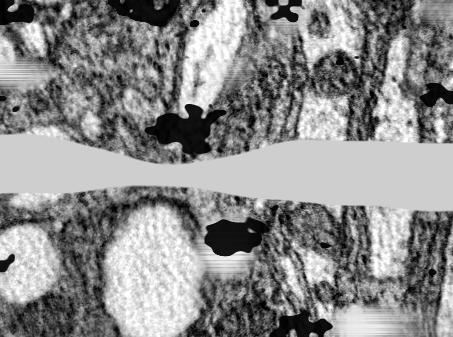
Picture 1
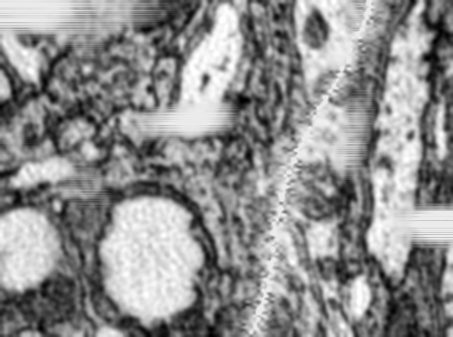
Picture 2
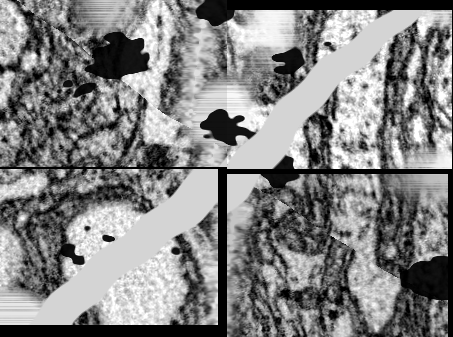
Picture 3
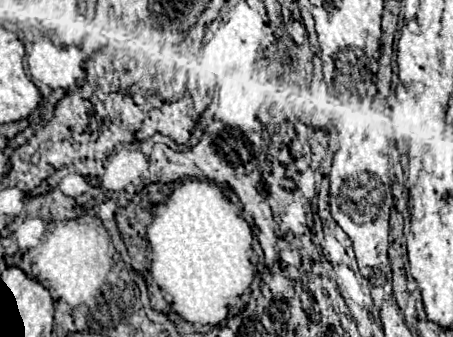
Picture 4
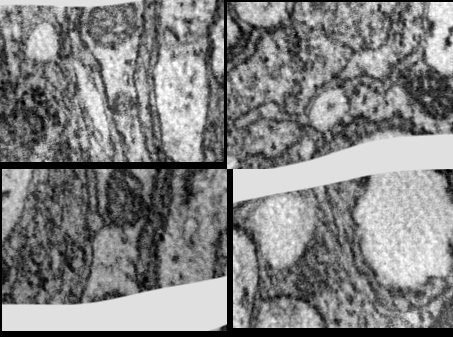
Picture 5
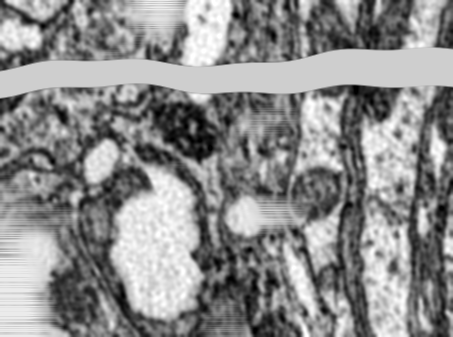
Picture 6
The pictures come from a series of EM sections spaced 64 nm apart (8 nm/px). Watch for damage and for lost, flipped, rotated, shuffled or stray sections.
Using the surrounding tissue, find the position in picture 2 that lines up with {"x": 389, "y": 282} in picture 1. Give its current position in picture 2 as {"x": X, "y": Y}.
{"x": 394, "y": 244}

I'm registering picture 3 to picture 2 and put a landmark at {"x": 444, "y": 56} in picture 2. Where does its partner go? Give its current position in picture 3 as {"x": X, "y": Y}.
{"x": 392, "y": 71}

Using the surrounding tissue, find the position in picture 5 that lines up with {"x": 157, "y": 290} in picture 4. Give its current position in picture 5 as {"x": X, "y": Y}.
{"x": 361, "y": 264}

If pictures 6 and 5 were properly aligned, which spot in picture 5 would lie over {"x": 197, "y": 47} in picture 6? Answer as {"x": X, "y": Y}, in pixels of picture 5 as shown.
{"x": 445, "y": 37}

